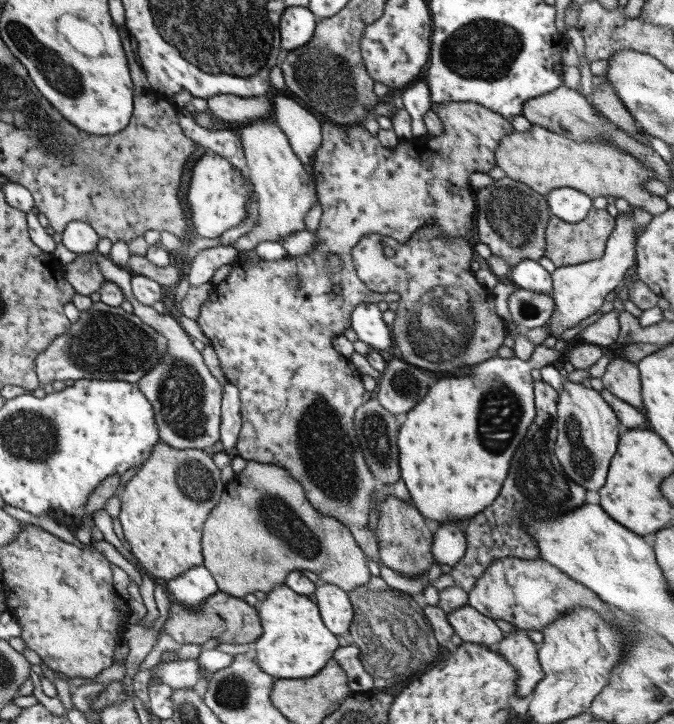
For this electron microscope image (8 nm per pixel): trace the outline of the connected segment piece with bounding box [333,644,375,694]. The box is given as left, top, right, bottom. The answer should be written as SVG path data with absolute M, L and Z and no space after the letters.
M355 644L351 646L341 646L339 650L335 650L333 660L345 670L347 674L347 684L349 690L355 694L363 694L363 692L371 692L375 690L373 686L373 678L367 674L367 670L363 668L363 662L359 658L359 648Z

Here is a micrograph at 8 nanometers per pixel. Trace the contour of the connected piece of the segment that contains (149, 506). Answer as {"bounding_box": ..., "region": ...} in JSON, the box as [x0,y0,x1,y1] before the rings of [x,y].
{"bounding_box":[117,442,225,580],"region":[[[163,442],[153,446],[149,460],[139,470],[135,470],[135,476],[125,484],[121,492],[121,510],[117,516],[123,530],[123,538],[129,546],[129,554],[135,558],[135,564],[161,580],[173,580],[185,570],[203,566],[203,522],[217,506],[223,492],[225,484],[219,480],[219,468],[211,462],[207,450],[177,450]]]}

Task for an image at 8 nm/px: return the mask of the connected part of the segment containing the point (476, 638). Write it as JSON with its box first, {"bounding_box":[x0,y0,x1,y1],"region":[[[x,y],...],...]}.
{"bounding_box":[447,606,505,648],"region":[[[471,606],[449,612],[447,622],[453,628],[455,636],[459,636],[465,644],[479,644],[489,648],[491,644],[499,644],[505,638],[505,634],[495,626],[493,620]]]}

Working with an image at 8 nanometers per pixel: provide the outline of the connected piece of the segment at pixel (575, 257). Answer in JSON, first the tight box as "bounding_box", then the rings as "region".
{"bounding_box":[545,208,615,268],"region":[[[591,208],[585,216],[585,220],[577,222],[577,224],[569,224],[559,220],[557,216],[549,218],[547,230],[545,230],[545,258],[549,258],[555,268],[561,266],[577,266],[583,262],[595,262],[605,254],[605,244],[611,236],[611,232],[615,230],[615,220],[605,212],[605,210],[595,210]]]}

